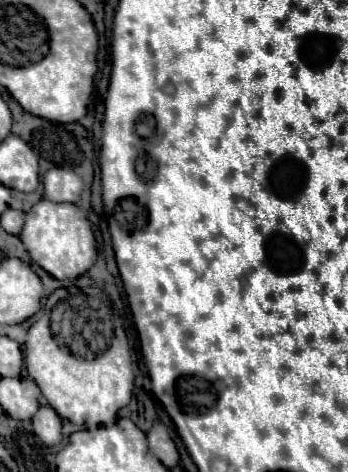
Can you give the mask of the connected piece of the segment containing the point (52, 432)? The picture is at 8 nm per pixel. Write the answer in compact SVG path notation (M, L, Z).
M43 404L31 422L33 422L35 434L47 446L55 446L61 442L61 418L55 414L55 410L51 410L51 406Z

